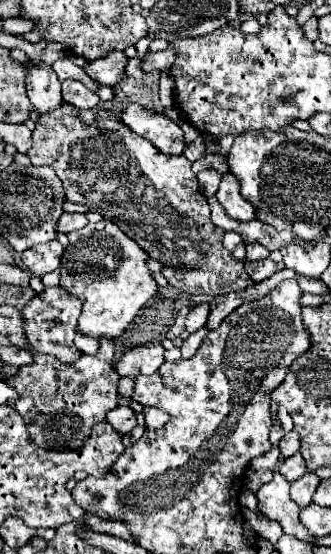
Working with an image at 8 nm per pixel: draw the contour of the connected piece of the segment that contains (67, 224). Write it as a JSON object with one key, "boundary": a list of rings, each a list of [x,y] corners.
{"boundary":[[[62,214],[58,218],[58,226],[56,226],[56,232],[72,232],[72,230],[78,230],[78,228],[84,228],[88,224],[86,216],[84,214]]]}

